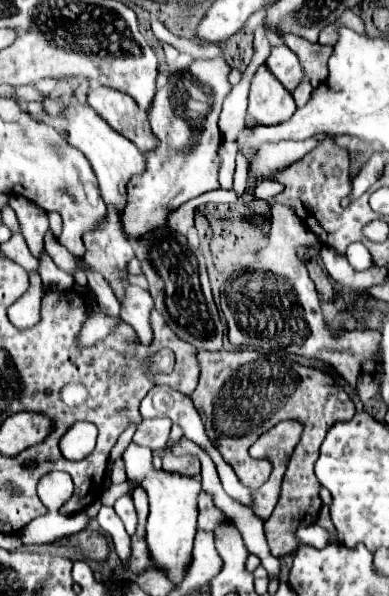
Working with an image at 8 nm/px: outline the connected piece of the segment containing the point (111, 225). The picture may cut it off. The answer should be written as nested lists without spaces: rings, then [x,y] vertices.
[[[108,206],[102,222],[86,232],[84,246],[84,262],[90,264],[92,270],[100,272],[114,294],[120,298],[128,282],[120,280],[118,272],[126,270],[126,262],[134,256],[134,250],[128,236],[124,234],[120,210],[116,206]]]

